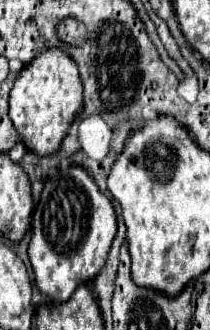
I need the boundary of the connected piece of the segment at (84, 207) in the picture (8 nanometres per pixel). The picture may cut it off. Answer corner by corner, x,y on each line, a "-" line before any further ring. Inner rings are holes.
78,165
60,169
46,179
40,203
32,213
28,257
36,275
36,287
54,303
68,301
78,283
94,279
104,267
114,235
114,207
110,199
100,193
96,181

